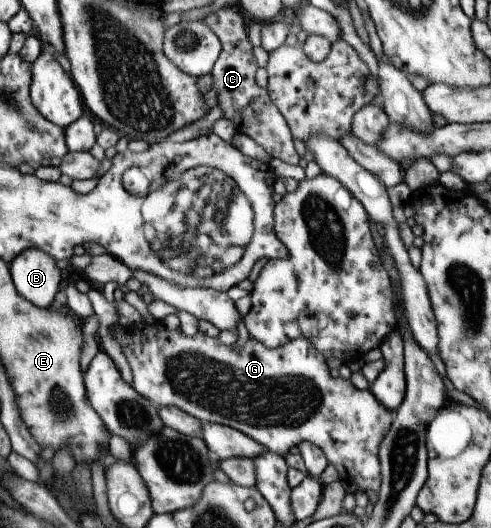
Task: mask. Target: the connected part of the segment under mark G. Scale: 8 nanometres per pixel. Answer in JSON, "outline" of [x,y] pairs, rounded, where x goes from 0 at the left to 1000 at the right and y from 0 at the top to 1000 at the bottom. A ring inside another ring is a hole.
{"outline":[[[324,610],[308,623],[277,616],[259,621],[257,625],[248,621],[238,631],[228,631],[224,625],[222,629],[240,648],[253,674],[257,676],[269,710],[269,735],[277,744],[291,750],[297,758],[303,758],[322,773],[356,769],[379,780],[379,784],[407,794],[411,799],[440,801],[479,811],[501,826],[507,826],[513,833],[527,837],[542,854],[550,854],[552,858],[570,864],[572,860],[587,858],[587,852],[591,852],[595,845],[605,845],[611,835],[633,837],[660,856],[666,873],[686,890],[686,898],[701,917],[717,915],[725,920],[725,928],[737,928],[739,932],[743,932],[743,928],[762,928],[762,932],[770,932],[772,917],[776,915],[772,867],[768,862],[770,843],[798,799],[802,778],[784,775],[774,767],[766,754],[762,754],[754,737],[725,737],[725,733],[713,725],[713,718],[701,720],[695,714],[672,714],[672,708],[668,706],[670,697],[664,695],[662,678],[652,669],[644,667],[644,661],[625,646],[625,642],[599,642],[585,648],[580,653],[548,661],[532,648],[525,648],[521,642],[513,642],[507,636],[489,667],[483,669],[473,661],[477,652],[466,657],[456,655],[444,646],[442,638],[422,638],[407,627],[393,636],[377,636],[369,631],[367,621],[344,625],[342,621],[332,619]]]}

